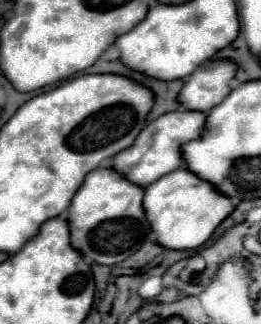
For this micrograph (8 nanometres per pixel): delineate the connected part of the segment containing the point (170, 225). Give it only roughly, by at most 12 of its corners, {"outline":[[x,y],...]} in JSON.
{"outline":[[185,166],[145,188],[161,246],[203,246],[235,202]]}

